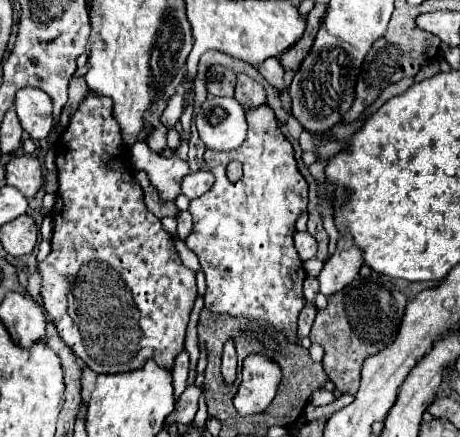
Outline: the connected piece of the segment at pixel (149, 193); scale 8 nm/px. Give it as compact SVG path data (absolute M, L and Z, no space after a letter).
M138 170L138 172L134 174L134 178L136 178L136 182L142 186L142 190L144 190L144 200L146 200L148 210L150 210L156 218L176 216L176 214L178 214L178 208L176 208L176 204L174 204L174 202L170 202L170 204L162 204L162 202L160 202L158 192L156 192L156 188L152 188L152 184L150 184L150 180L148 180L146 172Z

